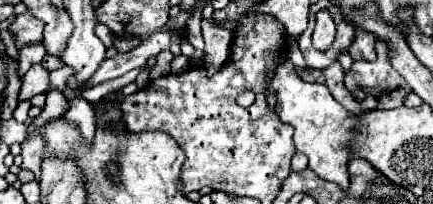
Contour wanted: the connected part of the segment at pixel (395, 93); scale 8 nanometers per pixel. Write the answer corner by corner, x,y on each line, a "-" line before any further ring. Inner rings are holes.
376,42
376,54
376,62
354,62
352,70
344,76
344,84
352,96
362,102
364,110
402,106
402,100
410,94
410,88
388,62
384,42

